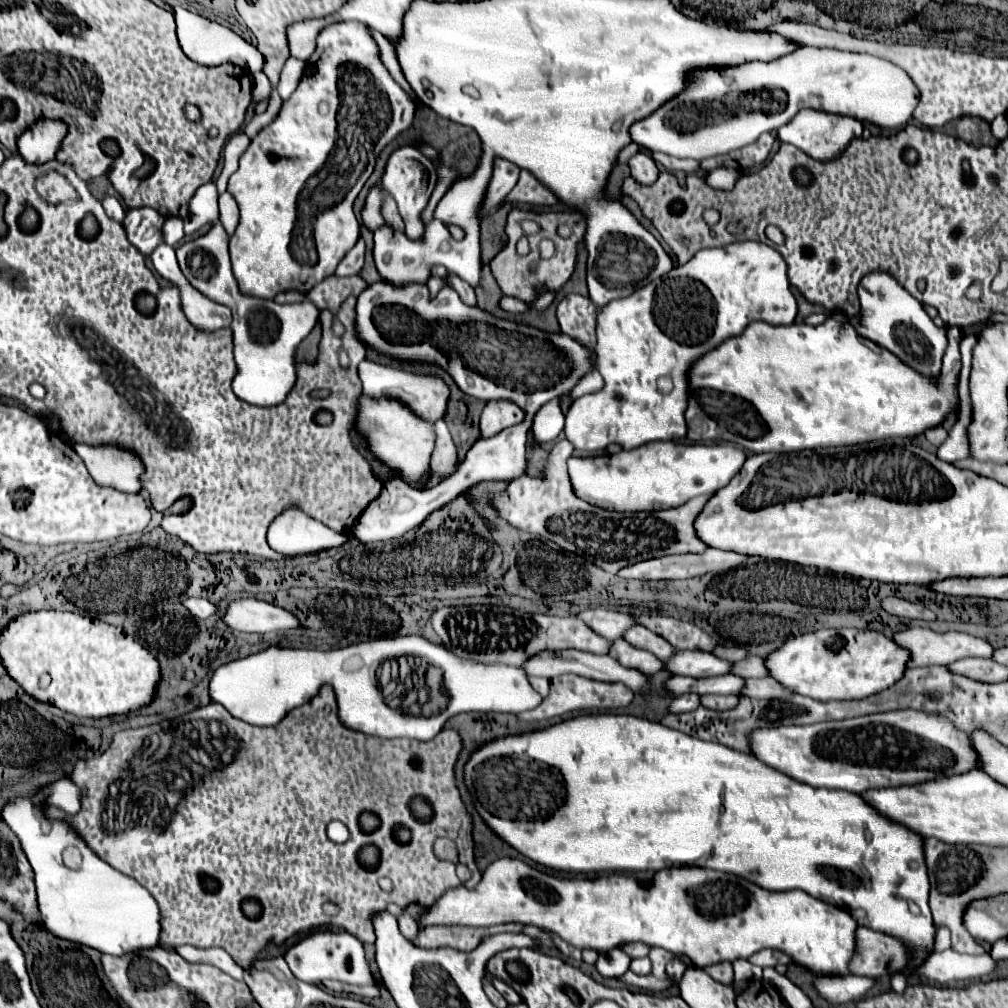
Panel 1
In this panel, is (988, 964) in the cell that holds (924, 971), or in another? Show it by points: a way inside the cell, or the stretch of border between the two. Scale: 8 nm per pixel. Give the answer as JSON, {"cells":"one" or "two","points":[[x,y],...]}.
{"cells":"one","points":[[956,967]]}

